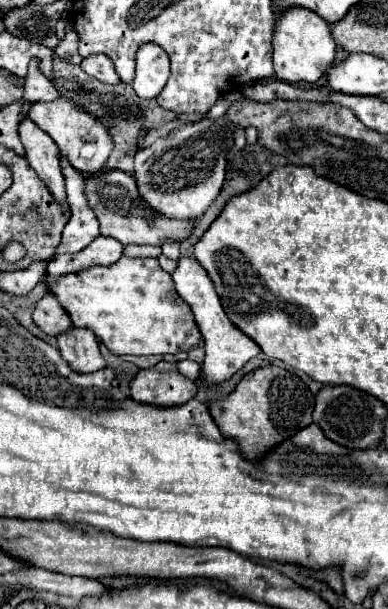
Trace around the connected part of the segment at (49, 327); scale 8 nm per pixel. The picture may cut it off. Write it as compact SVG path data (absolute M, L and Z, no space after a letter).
M49 291L39 303L33 313L33 321L47 333L47 335L59 335L71 327L71 319L67 311L57 303L55 295Z

